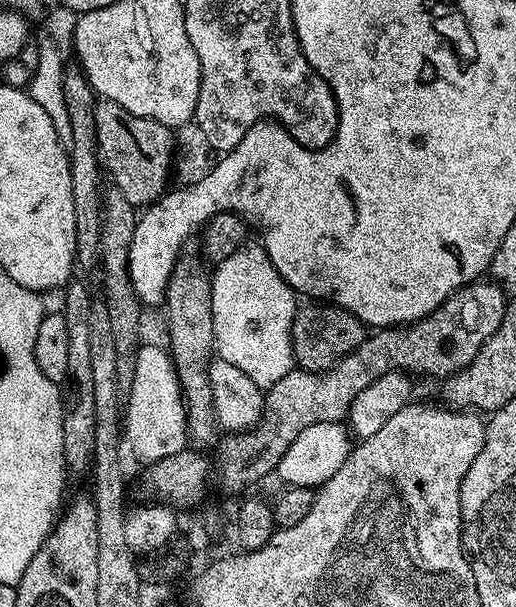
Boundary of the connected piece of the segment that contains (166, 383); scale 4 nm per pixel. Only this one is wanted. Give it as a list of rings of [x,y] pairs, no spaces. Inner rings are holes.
[[[141,345],[136,351],[136,370],[130,379],[132,392],[124,406],[124,438],[135,454],[151,464],[179,454],[186,446],[185,403],[169,351],[162,345]]]

